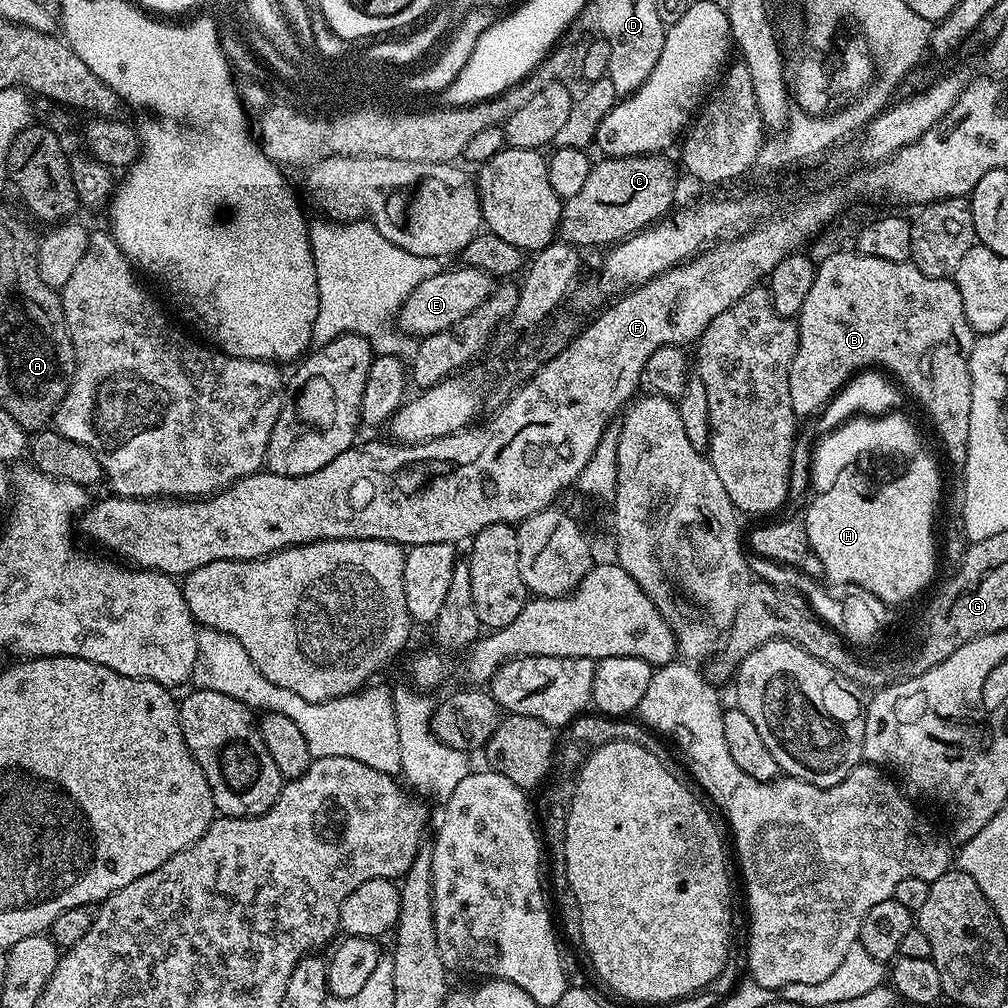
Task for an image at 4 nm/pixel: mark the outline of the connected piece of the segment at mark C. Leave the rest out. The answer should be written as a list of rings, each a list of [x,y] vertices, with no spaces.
[[[653,154],[597,159],[582,190],[574,198],[563,201],[559,239],[581,250],[595,244],[615,246],[669,215],[671,204],[676,200],[676,168],[668,158],[664,154]]]

